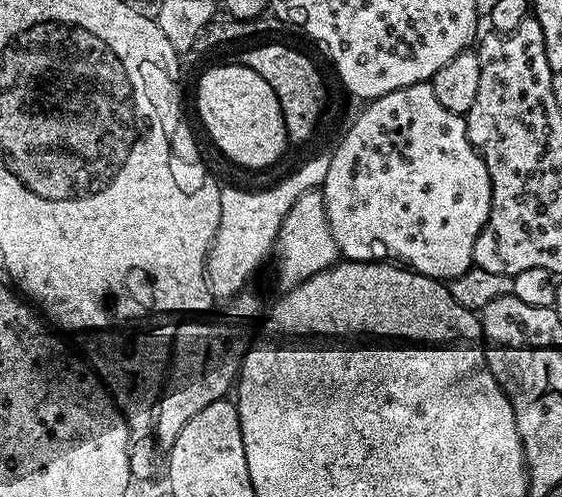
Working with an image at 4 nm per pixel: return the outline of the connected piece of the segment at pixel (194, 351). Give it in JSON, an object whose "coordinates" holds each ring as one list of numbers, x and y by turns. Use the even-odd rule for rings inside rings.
{"coordinates":[[185,319,173,337,173,362,169,365,169,382,156,398,153,417,153,437,162,450,168,451,179,439,179,431,187,427,191,415,199,415,207,403,215,403,234,388,241,372,241,358,247,341,233,325,209,319],[165,391,165,394,164,394]]}

